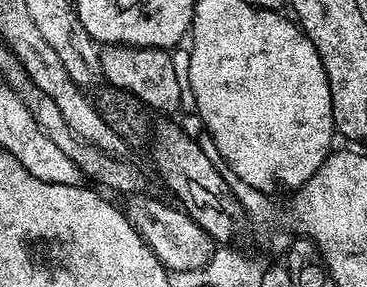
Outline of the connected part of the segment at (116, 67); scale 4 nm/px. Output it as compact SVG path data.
M110 43L99 48L100 75L109 87L136 99L149 112L181 110L182 97L178 93L178 68L167 50L159 47L123 47Z

